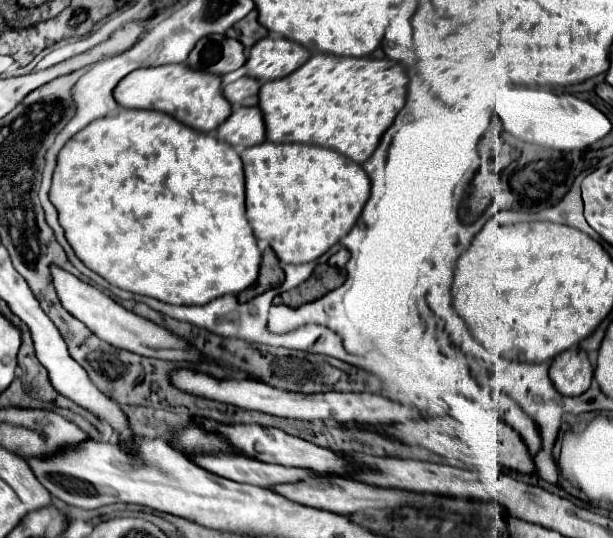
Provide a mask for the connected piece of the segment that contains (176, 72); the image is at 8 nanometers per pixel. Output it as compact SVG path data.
M184 65L136 69L116 85L114 99L120 107L126 109L154 109L168 113L184 125L204 133L216 129L230 115L230 103L224 99L220 91L220 77L202 71L192 71Z

